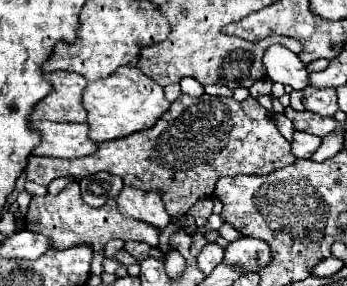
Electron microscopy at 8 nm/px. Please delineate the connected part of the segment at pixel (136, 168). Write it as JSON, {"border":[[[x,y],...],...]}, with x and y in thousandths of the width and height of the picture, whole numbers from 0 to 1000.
{"border":[[[522,329],[522,343],[493,364],[493,378],[452,420],[447,441],[372,469],[349,490],[291,497],[285,524],[245,552],[176,559],[176,552],[141,552],[141,545],[84,545],[84,573],[72,601],[84,629],[124,650],[135,650],[153,622],[170,622],[170,615],[245,622],[280,601],[320,601],[331,615],[349,615],[360,643],[383,643],[406,664],[464,664],[476,678],[481,741],[493,748],[499,769],[510,769],[516,755],[533,755],[539,734],[573,692],[614,685],[625,622],[683,615],[683,608],[775,608],[798,587],[844,573],[850,559],[856,552],[839,531],[839,503],[810,476],[775,392],[735,343],[718,336],[712,350],[683,357],[671,343],[631,343],[631,336],[602,336],[602,329],[585,329],[568,343],[545,329]]]}

